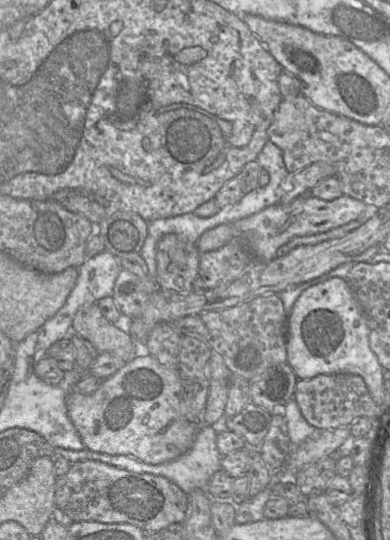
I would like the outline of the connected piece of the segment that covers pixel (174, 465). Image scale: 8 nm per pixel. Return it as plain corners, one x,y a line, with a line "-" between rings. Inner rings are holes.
202,424
196,435
195,441
192,447
183,455
178,458
158,464
152,465
144,463
135,458
124,455
109,455
104,453
98,453
89,449
84,450
70,450
56,447
54,451
54,457
63,457
71,463
83,460
99,461
111,466
121,468
133,473
144,474
149,473
157,476
167,478
172,483
176,484
186,494
190,494
194,489
206,489
207,484
211,477
221,469
221,454
216,446
217,433
214,429
207,424

